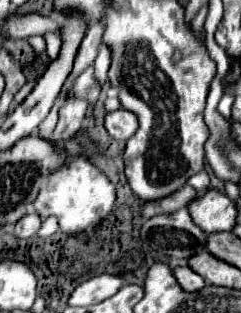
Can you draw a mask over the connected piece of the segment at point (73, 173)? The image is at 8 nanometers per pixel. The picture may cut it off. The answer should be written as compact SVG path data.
M86 157L70 159L66 169L60 169L54 173L54 177L50 177L48 185L40 191L40 195L34 201L38 215L42 215L40 219L54 215L58 219L60 231L70 237L88 233L94 225L100 225L108 217L108 213L114 209L114 205L116 205L114 183Z

